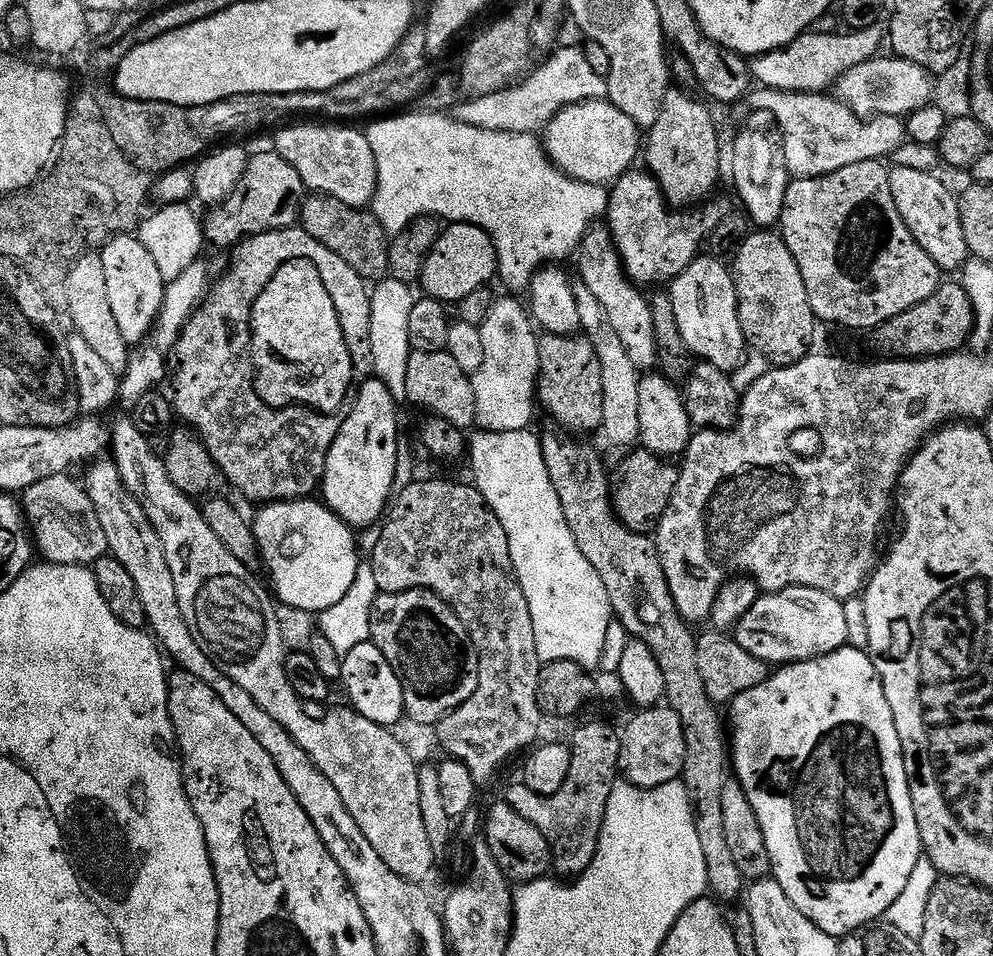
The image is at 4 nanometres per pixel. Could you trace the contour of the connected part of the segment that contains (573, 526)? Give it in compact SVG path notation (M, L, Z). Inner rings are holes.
M559 431L543 433L540 445L544 451L544 461L546 462L546 470L550 474L550 482L554 482L554 490L558 494L558 502L562 502L562 510L566 514L566 522L570 526L570 534L574 534L574 542L578 542L578 550L582 550L582 554L586 558L586 562L590 562L590 566L594 566L594 570L598 570L598 574L602 578L602 582L606 586L606 594L610 594L610 602L612 603L612 610L615 619L622 622L622 626L626 626L629 637L638 639L642 643L650 646L653 654L658 658L658 664L662 666L662 676L666 678L666 686L664 687L664 694L666 697L667 707L675 710L678 714L678 718L682 718L682 730L686 734L686 758L684 759L684 770L682 773L682 783L686 786L688 791L688 797L692 803L692 808L696 811L696 825L698 826L698 838L702 838L702 850L706 854L706 866L708 867L708 886L721 901L724 900L736 900L745 895L746 892L746 879L744 878L742 871L739 870L737 862L734 862L734 853L730 850L730 842L726 838L726 821L722 818L722 790L726 786L726 782L730 779L730 756L726 751L726 740L720 737L720 712L721 709L710 698L710 694L706 694L706 682L702 682L702 669L698 667L698 646L696 641L698 639L697 633L692 633L693 625L689 621L684 620L682 614L672 595L670 594L670 586L666 582L666 574L662 570L662 562L660 561L660 555L656 549L655 539L651 535L644 535L642 533L636 533L632 529L628 529L627 526L616 515L616 508L613 504L613 485L608 485L608 472L604 469L604 460L591 448L588 444L583 444L583 439L573 438L568 434L561 434Z

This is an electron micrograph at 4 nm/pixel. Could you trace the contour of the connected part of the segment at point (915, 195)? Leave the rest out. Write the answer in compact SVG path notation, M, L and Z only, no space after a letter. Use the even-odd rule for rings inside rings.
M895 168L890 171L890 186L894 194L894 202L906 222L906 226L914 234L914 238L919 242L926 254L934 258L934 262L940 267L941 273L956 272L967 260L970 260L966 234L962 228L962 214L960 213L960 201L957 193L946 190L938 178L932 176L931 171L923 172L920 168Z

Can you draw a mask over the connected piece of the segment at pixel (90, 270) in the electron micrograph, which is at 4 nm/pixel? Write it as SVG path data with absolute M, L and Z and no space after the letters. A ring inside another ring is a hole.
M89 254L72 265L66 282L68 307L66 315L72 319L75 331L86 338L86 343L96 351L110 366L110 370L123 374L128 368L130 346L126 338L122 338L122 330L118 330L118 322L114 318L114 309L110 307L110 298L106 291L106 270L102 270L102 258L99 254Z

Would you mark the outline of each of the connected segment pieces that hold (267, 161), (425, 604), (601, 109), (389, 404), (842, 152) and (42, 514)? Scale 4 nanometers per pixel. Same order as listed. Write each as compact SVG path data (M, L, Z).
M274 150L260 152L248 161L248 173L244 175L242 191L239 193L240 205L231 212L231 207L220 206L203 221L205 241L216 248L235 249L237 244L249 236L294 228L300 224L300 214L306 199L306 189L298 170L286 162Z
M424 588L405 592L380 592L373 602L371 643L386 654L386 662L394 666L403 686L404 710L407 719L416 724L435 726L440 719L461 708L478 690L478 670L480 653L470 638L466 626L454 614L454 610L441 596L436 596Z
M607 99L587 100L584 104L572 104L564 108L553 119L543 133L542 143L544 151L552 159L560 171L564 172L572 180L581 180L587 184L611 185L620 179L625 172L633 167L636 155L642 152L642 130L622 110L618 110Z
M369 378L358 392L359 388L355 393L356 405L347 409L348 417L343 417L340 431L328 447L322 481L323 503L353 530L370 527L380 515L381 519L393 499L398 434L402 430L402 424L396 417L398 401L381 380Z
M760 88L747 97L749 104L756 112L776 112L776 124L786 146L786 162L788 171L796 178L811 178L834 174L846 166L854 166L854 162L883 161L884 156L892 156L906 141L906 124L896 116L878 116L871 120L852 111L843 100L832 94L814 92L779 92L773 88Z
M71 475L51 476L42 478L42 482L34 482L22 493L22 507L24 519L30 529L34 541L34 548L40 552L49 564L82 564L95 565L96 561L109 555L106 542L106 530L102 530L102 522L98 522L98 510L94 510L94 502L88 496L88 490L79 479L71 480Z

